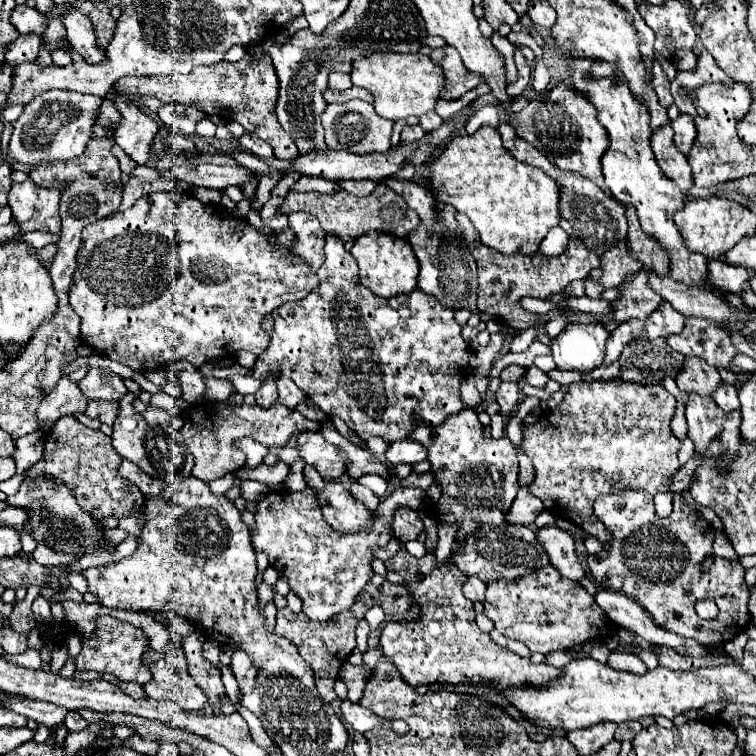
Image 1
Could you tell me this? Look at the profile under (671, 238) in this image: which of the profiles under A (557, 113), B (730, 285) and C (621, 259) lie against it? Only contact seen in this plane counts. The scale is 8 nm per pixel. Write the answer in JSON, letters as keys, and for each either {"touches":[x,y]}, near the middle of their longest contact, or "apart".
{"A":{"touches":[603,128]},"B":{"touches":[707,275]},"C":"apart"}

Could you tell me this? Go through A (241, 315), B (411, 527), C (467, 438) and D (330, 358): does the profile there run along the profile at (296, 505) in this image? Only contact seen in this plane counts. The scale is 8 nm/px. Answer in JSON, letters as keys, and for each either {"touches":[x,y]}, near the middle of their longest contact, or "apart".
{"A":"apart","B":{"touches":[399,508]},"C":{"touches":[424,499]},"D":"apart"}

